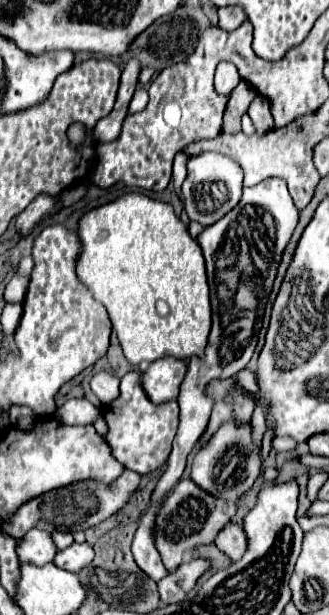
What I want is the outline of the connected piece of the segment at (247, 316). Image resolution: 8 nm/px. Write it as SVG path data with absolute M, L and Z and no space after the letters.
M268 177L266 181L254 187L244 187L242 201L230 213L226 213L222 221L216 221L214 225L206 227L198 235L198 243L204 251L206 271L208 271L212 329L210 329L210 337L208 337L208 345L204 353L188 361L188 375L178 395L180 427L174 437L174 447L168 457L168 467L152 491L150 509L140 517L140 527L132 541L132 553L134 553L138 567L146 571L148 577L154 577L154 581L160 581L168 573L156 549L156 539L154 539L156 515L160 513L170 489L178 483L186 467L188 453L192 451L192 447L196 445L196 441L206 429L206 423L212 411L212 401L210 397L206 397L204 389L210 379L232 377L248 365L256 349L256 343L258 343L256 333L262 323L264 305L272 289L272 281L276 277L280 255L286 243L290 241L296 221L298 221L298 209L288 193L286 181L280 177Z

